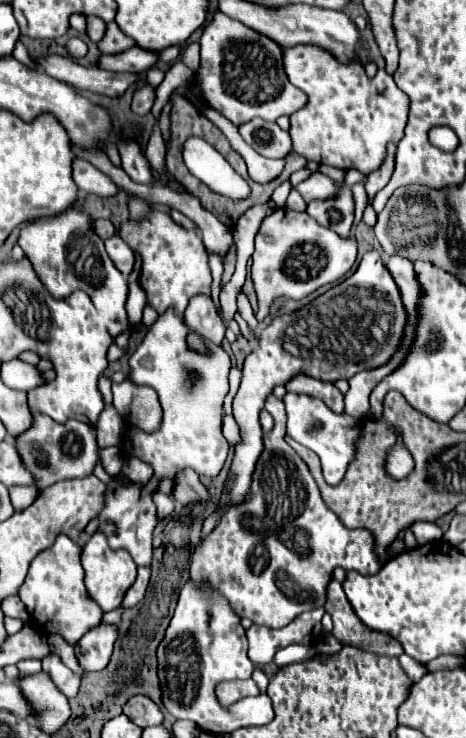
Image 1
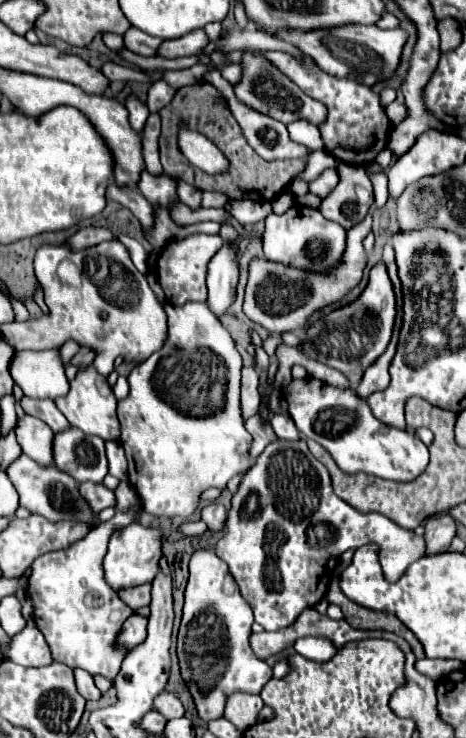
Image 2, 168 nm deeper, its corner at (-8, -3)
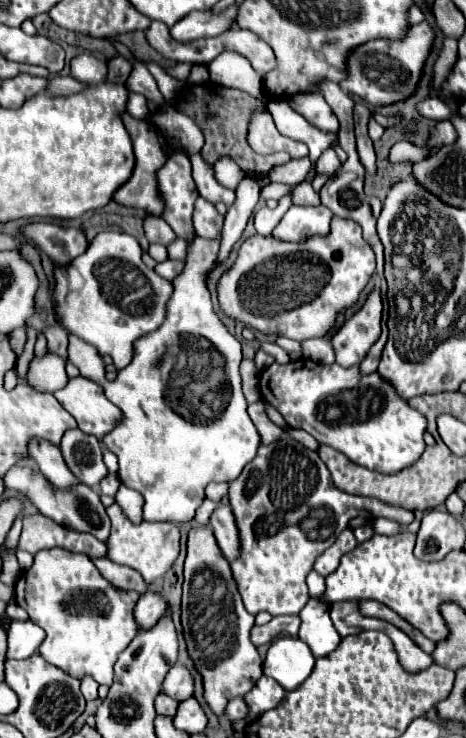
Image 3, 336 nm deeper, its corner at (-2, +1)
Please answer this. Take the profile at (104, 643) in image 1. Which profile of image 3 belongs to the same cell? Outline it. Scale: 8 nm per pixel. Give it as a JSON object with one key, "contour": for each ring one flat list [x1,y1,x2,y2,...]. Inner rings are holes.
{"contour":[[147,590,147,592,139,598,139,602,137,602,137,606,135,606,135,620,137,620,137,624,139,624,143,630,153,628,153,626,169,612,169,608,171,608,169,602,167,602,161,594]]}

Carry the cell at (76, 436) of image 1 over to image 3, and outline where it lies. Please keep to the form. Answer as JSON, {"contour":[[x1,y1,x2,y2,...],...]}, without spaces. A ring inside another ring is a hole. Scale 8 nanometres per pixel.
{"contour":[[79,428,67,430,61,440,61,452,69,470,87,486,97,486,107,476,103,464,101,444,95,436,81,432]]}

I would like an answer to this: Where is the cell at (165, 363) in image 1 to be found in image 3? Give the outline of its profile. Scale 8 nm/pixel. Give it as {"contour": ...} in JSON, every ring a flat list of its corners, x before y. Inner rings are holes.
{"contour":[[197,236,189,246,183,272,173,280,175,292,167,302,167,318,159,330,139,338,133,344,133,360,119,370,117,378,109,382,101,354,77,336,69,336,69,360,79,368,82,376,91,378,103,388,105,396,121,410,121,420,115,424,103,444,119,460,117,476,121,484,137,490,143,496,143,520,147,522,191,522,197,506,205,500,205,486,209,482,231,482,239,476,247,462,251,462,261,446,259,432,247,414,247,402,241,392,239,364,241,344,229,334,219,316,213,312,205,276,215,266,219,254,219,236,207,240],[171,386,195,390,169,390]]}

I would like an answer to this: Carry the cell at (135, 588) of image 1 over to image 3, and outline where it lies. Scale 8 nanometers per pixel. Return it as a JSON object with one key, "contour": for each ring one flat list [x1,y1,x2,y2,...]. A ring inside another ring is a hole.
{"contour":[[103,556,99,560,93,560,93,564,101,572,101,576,107,578,115,588,121,588,121,590,137,590,139,594,143,594,147,590,145,580,133,568,115,564,113,560,107,560,107,556]]}

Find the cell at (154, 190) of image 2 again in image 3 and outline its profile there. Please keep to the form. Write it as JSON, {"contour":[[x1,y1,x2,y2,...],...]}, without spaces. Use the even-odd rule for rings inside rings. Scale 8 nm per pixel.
{"contour":[[173,148,169,152,165,166,157,172,157,178,159,178,159,190,167,204,161,218,173,228,173,232,179,238,189,242,191,238,195,238,191,214,193,204,199,198,195,180,191,176,189,156]]}

